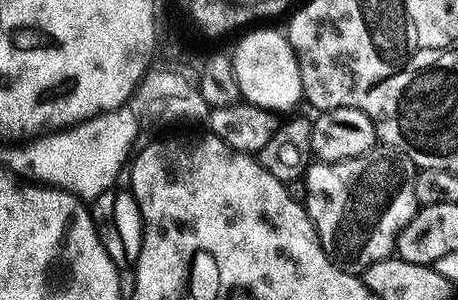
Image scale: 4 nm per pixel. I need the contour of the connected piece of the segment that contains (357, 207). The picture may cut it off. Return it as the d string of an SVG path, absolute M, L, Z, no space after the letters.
M386 148L340 162L310 163L305 173L307 215L321 240L321 248L340 270L362 272L369 264L392 257L397 236L420 207L413 189L416 173L417 167L409 156Z

